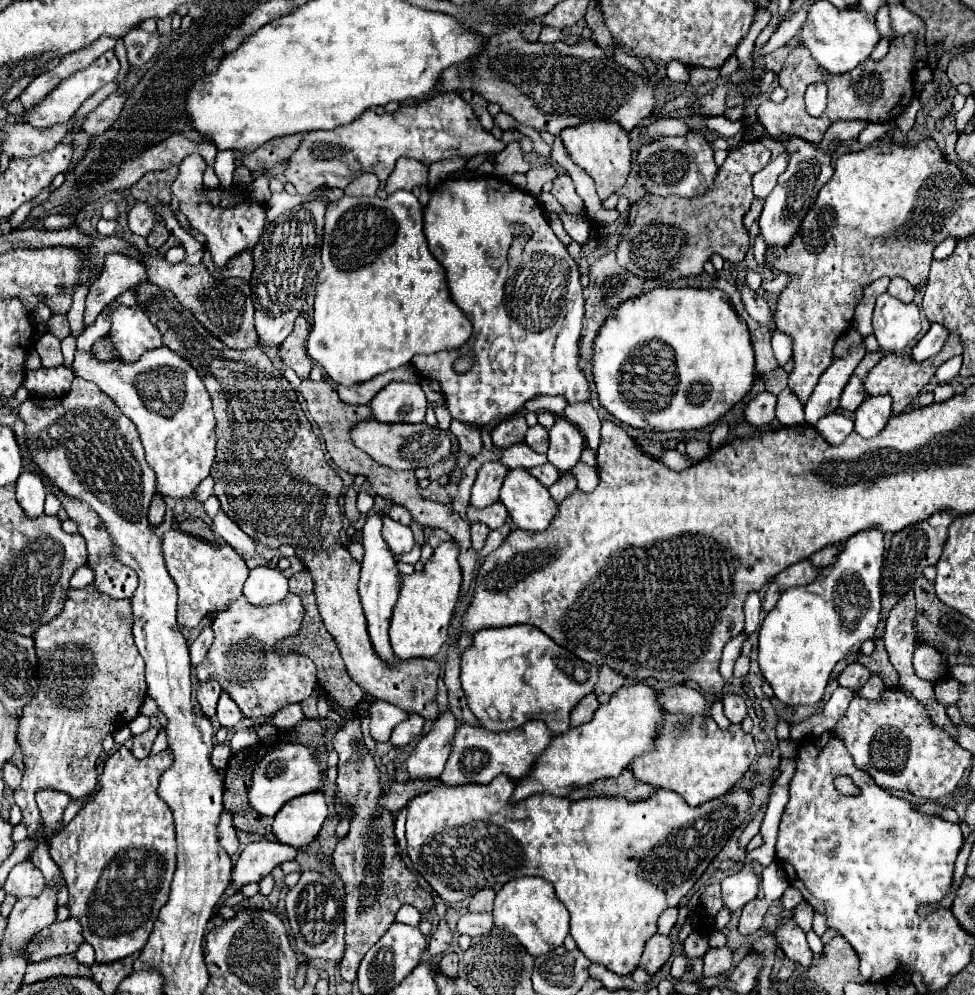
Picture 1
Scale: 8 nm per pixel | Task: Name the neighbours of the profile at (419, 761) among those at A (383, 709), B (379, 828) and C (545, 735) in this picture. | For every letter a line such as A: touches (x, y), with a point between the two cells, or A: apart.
A: apart
B: apart
C: touches (451, 751)

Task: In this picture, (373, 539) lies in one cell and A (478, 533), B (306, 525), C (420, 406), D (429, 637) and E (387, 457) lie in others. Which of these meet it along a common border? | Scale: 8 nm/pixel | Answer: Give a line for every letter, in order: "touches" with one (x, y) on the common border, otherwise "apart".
A: apart
B: touches (367, 622)
C: apart
D: touches (389, 623)
E: apart

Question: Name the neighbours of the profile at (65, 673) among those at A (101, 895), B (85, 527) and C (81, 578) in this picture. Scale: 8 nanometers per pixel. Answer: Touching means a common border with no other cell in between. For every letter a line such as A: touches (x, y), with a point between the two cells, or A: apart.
A: touches (96, 783)
B: touches (107, 595)
C: touches (80, 588)

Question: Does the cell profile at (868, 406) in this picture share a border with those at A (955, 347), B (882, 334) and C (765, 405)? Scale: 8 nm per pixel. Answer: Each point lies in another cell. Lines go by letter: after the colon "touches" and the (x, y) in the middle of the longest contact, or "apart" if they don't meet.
A: touches (890, 398)
B: apart
C: apart

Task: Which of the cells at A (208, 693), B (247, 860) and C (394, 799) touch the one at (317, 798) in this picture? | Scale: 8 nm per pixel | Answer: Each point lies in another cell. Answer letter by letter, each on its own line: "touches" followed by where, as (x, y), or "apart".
A: apart
B: touches (288, 844)
C: apart

